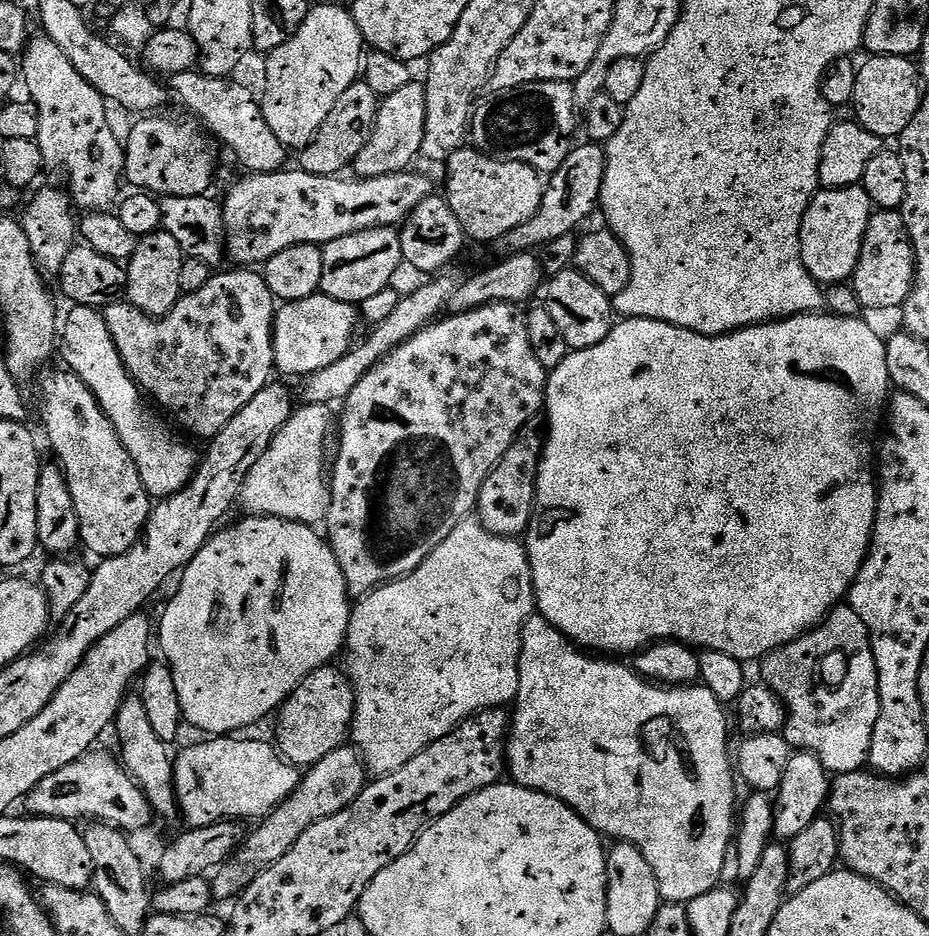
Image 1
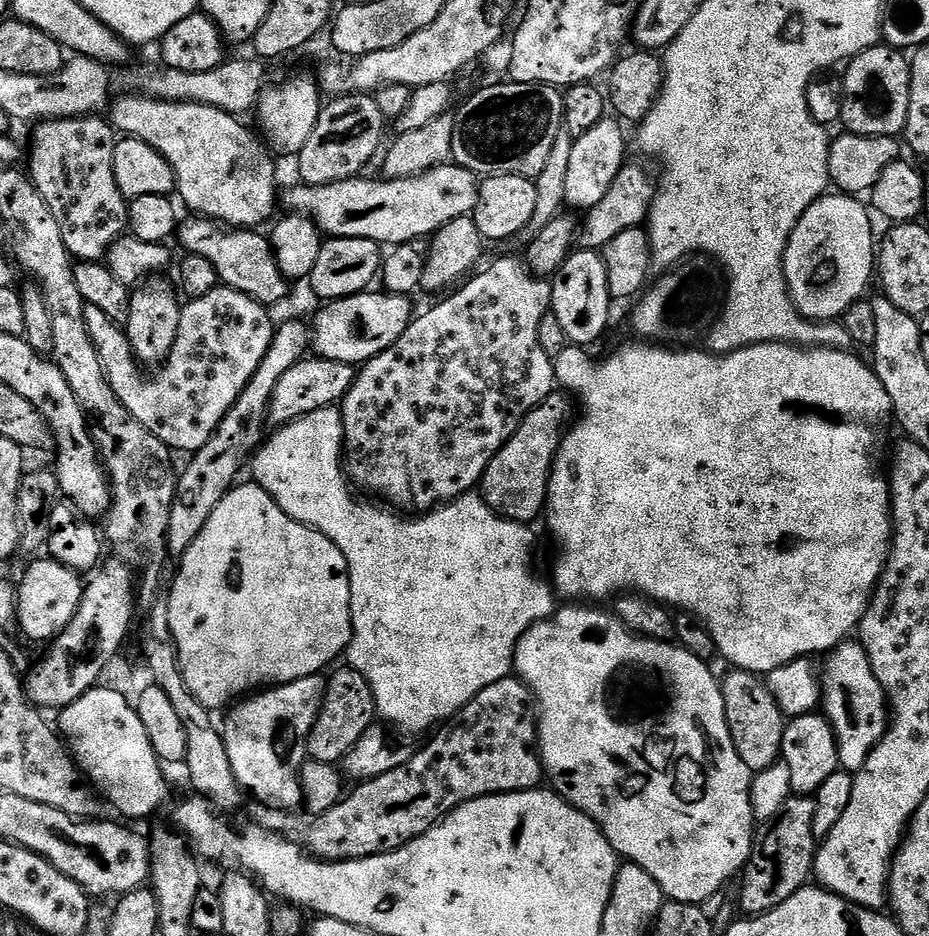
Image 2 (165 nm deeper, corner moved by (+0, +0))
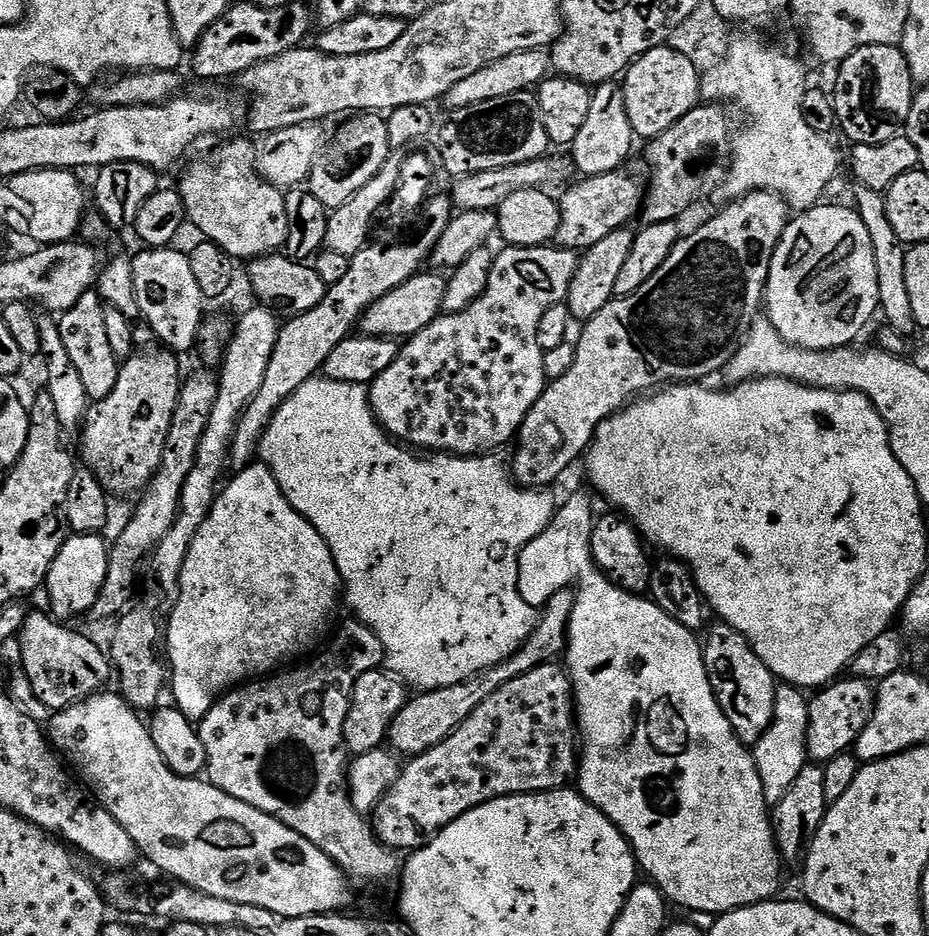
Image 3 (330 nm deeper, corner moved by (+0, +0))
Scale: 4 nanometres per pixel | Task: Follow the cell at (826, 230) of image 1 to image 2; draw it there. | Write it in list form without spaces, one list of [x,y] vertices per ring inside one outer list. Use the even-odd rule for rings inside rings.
[[[825,194],[811,204],[802,214],[798,226],[788,239],[784,251],[784,273],[788,283],[788,292],[792,295],[794,306],[802,315],[811,320],[839,321],[844,312],[850,310],[855,303],[865,299],[864,291],[868,283],[873,283],[874,269],[878,255],[878,244],[872,241],[872,220],[869,209],[859,204],[857,197],[852,194]]]

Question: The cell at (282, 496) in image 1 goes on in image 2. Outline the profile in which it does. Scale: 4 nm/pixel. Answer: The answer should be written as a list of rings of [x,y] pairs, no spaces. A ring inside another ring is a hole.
[[[339,407],[314,410],[314,414],[306,414],[289,424],[281,424],[275,431],[276,433],[272,437],[269,435],[260,444],[251,457],[251,479],[260,484],[262,490],[271,494],[274,502],[278,502],[278,506],[282,506],[282,510],[286,510],[286,514],[290,514],[290,518],[326,534],[334,542],[334,546],[338,546],[338,550],[342,550],[350,574],[350,610],[352,611],[352,640],[348,643],[346,664],[347,667],[358,670],[358,674],[362,674],[366,678],[366,682],[374,694],[377,717],[408,734],[424,732],[427,728],[432,727],[435,729],[441,722],[447,722],[456,713],[461,712],[475,696],[482,694],[482,690],[486,690],[486,686],[494,686],[494,682],[513,675],[516,647],[522,634],[526,634],[526,630],[530,630],[530,626],[534,626],[539,620],[549,620],[558,611],[558,603],[556,604],[558,596],[553,585],[547,579],[544,579],[545,581],[539,580],[532,573],[532,547],[536,544],[536,536],[531,532],[533,529],[527,524],[519,524],[517,520],[507,520],[505,516],[499,516],[480,494],[457,496],[449,504],[439,505],[431,512],[413,515],[411,517],[413,520],[407,520],[404,517],[407,515],[401,514],[383,503],[363,504],[362,501],[355,500],[352,497],[353,485],[342,467],[344,417]]]

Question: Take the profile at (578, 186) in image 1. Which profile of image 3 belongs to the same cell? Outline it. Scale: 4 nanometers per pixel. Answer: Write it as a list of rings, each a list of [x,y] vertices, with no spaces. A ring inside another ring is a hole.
[[[616,82],[595,85],[592,101],[590,102],[590,115],[586,118],[586,123],[582,126],[582,130],[578,130],[578,138],[574,138],[574,142],[570,146],[573,160],[571,160],[571,163],[574,168],[574,163],[576,163],[576,168],[580,171],[579,175],[581,177],[597,176],[598,174],[606,174],[607,172],[623,169],[627,165],[624,163],[627,162],[628,155],[632,152],[632,143],[634,143],[634,137],[630,126],[630,118],[626,118],[623,87]]]

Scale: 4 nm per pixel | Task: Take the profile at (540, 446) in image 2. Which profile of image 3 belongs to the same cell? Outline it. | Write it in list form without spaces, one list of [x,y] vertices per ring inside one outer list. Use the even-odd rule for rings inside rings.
[[[754,191],[733,199],[731,202],[728,202],[728,205],[717,216],[710,217],[701,228],[694,229],[689,236],[688,233],[681,235],[680,240],[674,246],[674,250],[670,250],[670,255],[666,257],[666,262],[662,262],[662,266],[658,266],[658,270],[654,270],[654,274],[650,274],[650,278],[646,278],[646,282],[642,282],[642,286],[638,286],[638,290],[634,290],[634,294],[616,296],[606,306],[602,306],[602,310],[598,310],[598,314],[594,314],[594,318],[583,321],[581,328],[584,329],[580,332],[580,341],[575,341],[572,361],[566,370],[566,374],[555,377],[545,387],[544,393],[538,398],[538,402],[534,402],[534,406],[530,406],[530,414],[526,414],[520,431],[514,437],[516,453],[512,456],[512,464],[510,460],[510,475],[512,479],[521,488],[547,489],[549,486],[552,486],[548,484],[554,483],[579,456],[581,459],[587,453],[592,443],[592,435],[595,434],[597,426],[603,420],[608,419],[609,416],[616,415],[633,398],[639,397],[641,394],[651,393],[661,386],[700,382],[705,379],[703,376],[712,376],[715,372],[717,375],[717,373],[725,368],[730,358],[736,353],[736,349],[740,347],[740,341],[747,336],[749,329],[752,328],[752,323],[758,314],[756,310],[759,306],[761,309],[761,306],[765,303],[770,262],[774,258],[774,250],[786,230],[789,219],[790,209],[788,204],[776,192]]]

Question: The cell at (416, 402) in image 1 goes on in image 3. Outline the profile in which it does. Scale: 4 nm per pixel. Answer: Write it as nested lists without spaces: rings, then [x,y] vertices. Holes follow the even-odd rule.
[[[511,246],[505,247],[503,249],[505,252],[497,251],[495,253],[494,259],[492,261],[492,269],[490,270],[490,278],[486,282],[486,286],[482,290],[482,294],[473,302],[470,306],[466,306],[466,310],[462,310],[461,312],[450,312],[447,314],[441,314],[436,317],[434,322],[430,322],[430,326],[426,326],[419,332],[418,334],[414,334],[413,336],[407,337],[403,341],[400,356],[398,358],[394,358],[394,362],[390,362],[390,366],[386,370],[382,370],[382,374],[378,374],[378,378],[373,380],[371,384],[367,385],[368,389],[368,404],[372,408],[372,413],[376,416],[376,420],[380,423],[384,431],[388,433],[389,436],[392,437],[393,440],[405,445],[411,446],[416,450],[427,450],[432,454],[451,454],[453,456],[483,456],[485,454],[495,453],[496,448],[500,448],[503,444],[511,445],[513,443],[514,437],[517,432],[520,431],[520,427],[522,426],[522,422],[526,418],[526,414],[530,414],[530,406],[534,406],[534,402],[538,402],[538,398],[541,394],[544,393],[546,387],[546,377],[544,374],[544,354],[545,352],[542,350],[542,346],[538,346],[538,322],[542,322],[542,314],[546,314],[546,310],[550,310],[550,306],[554,306],[555,304],[563,304],[567,301],[568,291],[570,290],[570,282],[574,278],[574,274],[576,273],[576,266],[578,263],[578,256],[575,252],[569,252],[567,248],[561,248],[559,246],[541,246],[538,248],[514,248]]]

